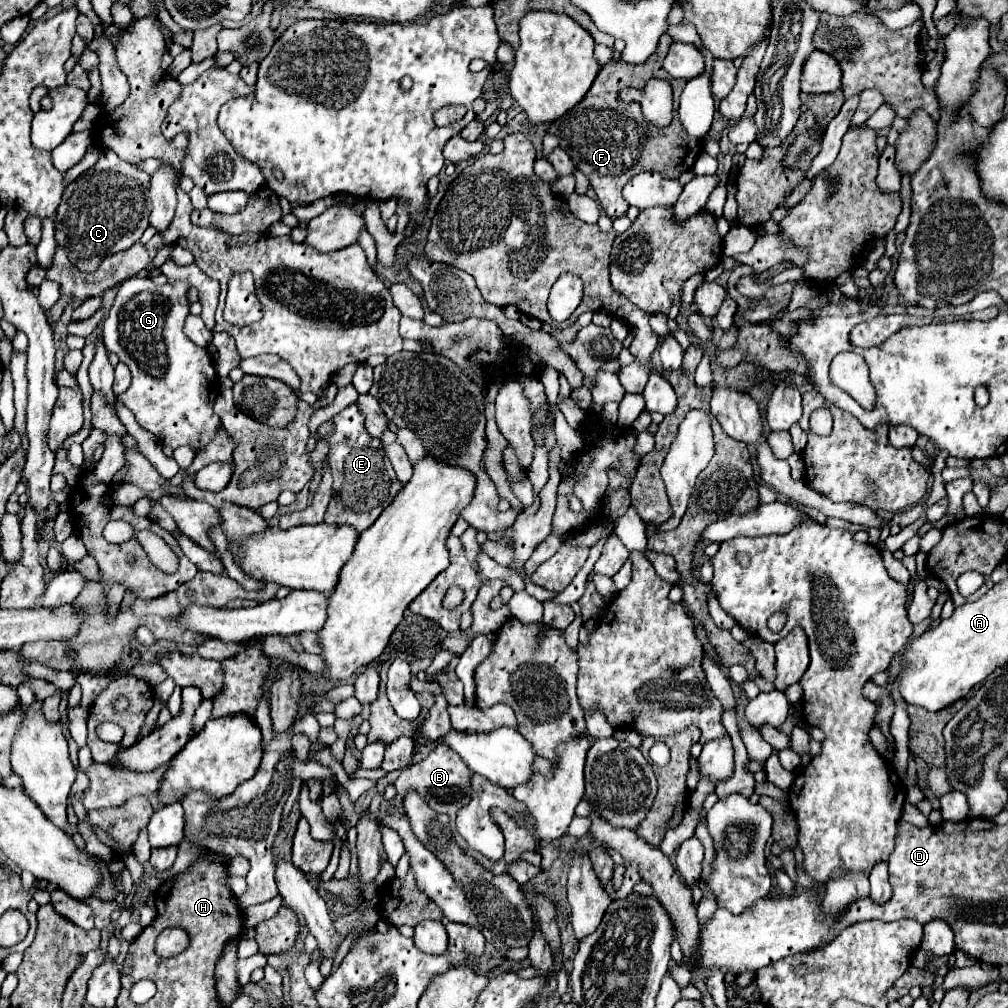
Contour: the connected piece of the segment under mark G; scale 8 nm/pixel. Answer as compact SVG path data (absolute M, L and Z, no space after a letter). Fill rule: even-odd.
M134 276L128 278L122 286L120 292L102 322L102 340L106 344L106 350L118 354L118 358L130 368L132 372L132 384L130 388L118 396L118 400L134 414L136 422L152 432L160 444L170 446L176 450L178 446L192 446L196 452L206 448L212 438L220 430L220 418L214 414L212 404L218 394L218 386L214 386L214 366L212 366L212 356L208 354L206 348L196 346L188 336L184 336L184 320L190 314L190 302L188 302L188 290L190 284L186 280L174 282L174 284L164 284L156 286L148 276Z

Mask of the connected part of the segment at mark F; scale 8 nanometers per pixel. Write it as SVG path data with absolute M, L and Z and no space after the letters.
M668 34L660 36L660 56L652 54L646 64L634 66L622 60L618 62L612 60L606 66L602 66L588 94L570 112L566 112L562 118L550 124L548 132L560 138L560 146L574 160L578 170L582 170L588 176L602 210L610 218L618 218L626 214L628 202L622 198L622 188L632 176L644 170L656 170L666 178L680 178L682 172L694 168L696 158L702 154L702 140L690 138L676 114L670 126L654 128L652 134L640 134L636 138L636 134L630 134L630 118L639 126L643 125L644 116L641 106L637 102L624 104L622 100L618 100L618 92L622 88L632 86L632 88L642 89L648 78L668 76L662 68L662 60L668 52L670 42L672 38Z

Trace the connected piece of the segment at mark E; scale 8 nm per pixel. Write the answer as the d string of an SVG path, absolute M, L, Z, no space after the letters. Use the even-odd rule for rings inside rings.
M356 402L346 406L338 414L334 414L328 422L332 424L332 432L326 436L316 434L318 440L328 442L328 448L330 448L328 450L328 466L334 476L334 496L326 510L324 522L338 524L338 526L348 524L348 526L354 526L356 532L360 534L376 522L376 518L382 514L382 510L400 492L402 484L396 480L392 464L386 458L382 440L372 438L366 432L364 414L360 412Z

